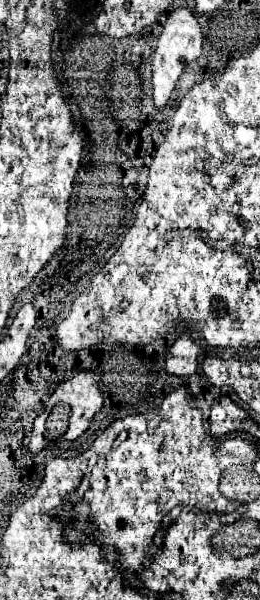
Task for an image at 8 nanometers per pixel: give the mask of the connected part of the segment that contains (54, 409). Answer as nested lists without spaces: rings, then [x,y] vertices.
[[[81,370],[81,372],[77,372],[71,380],[67,380],[69,384],[65,384],[63,382],[63,386],[65,388],[55,388],[53,390],[53,398],[49,398],[49,402],[47,402],[47,408],[45,408],[45,414],[40,414],[35,418],[33,422],[33,430],[31,435],[31,454],[37,454],[41,450],[43,450],[43,428],[45,428],[45,438],[47,440],[51,440],[49,436],[47,436],[47,432],[53,428],[53,424],[49,424],[49,422],[53,422],[53,420],[57,420],[57,418],[63,418],[63,422],[65,422],[65,428],[63,428],[63,432],[57,436],[57,438],[77,438],[77,436],[81,436],[87,428],[89,428],[89,422],[91,422],[91,418],[101,410],[101,406],[103,406],[103,392],[101,392],[101,388],[99,388],[99,382],[97,382],[97,378],[95,378],[95,372],[89,372],[89,370]]]

